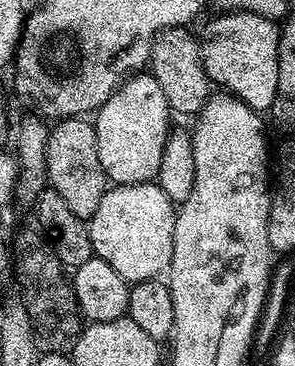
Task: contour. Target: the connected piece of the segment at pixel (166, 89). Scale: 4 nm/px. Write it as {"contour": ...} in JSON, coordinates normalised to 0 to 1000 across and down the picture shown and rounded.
{"contour":[[[624,71],[542,82],[505,126],[502,199],[515,202],[525,230],[539,230],[553,262],[566,262],[566,284],[590,314],[678,311],[715,254],[715,227],[681,164],[681,123],[647,85]]]}

